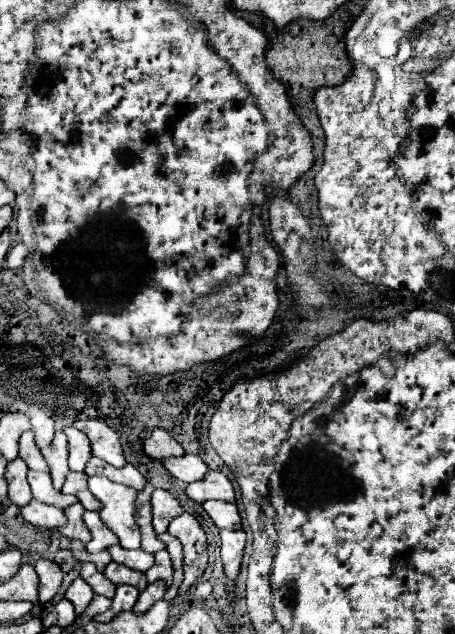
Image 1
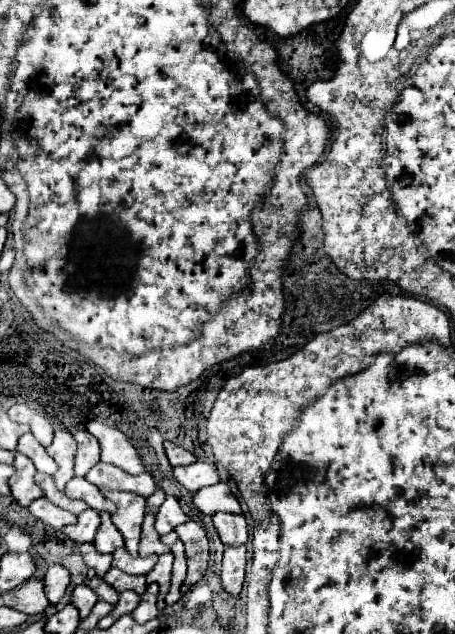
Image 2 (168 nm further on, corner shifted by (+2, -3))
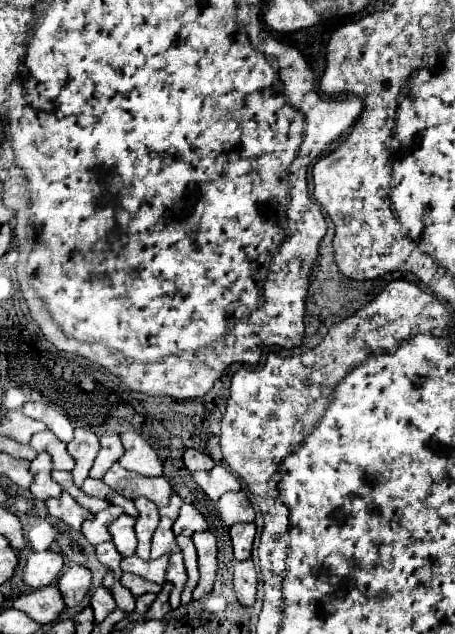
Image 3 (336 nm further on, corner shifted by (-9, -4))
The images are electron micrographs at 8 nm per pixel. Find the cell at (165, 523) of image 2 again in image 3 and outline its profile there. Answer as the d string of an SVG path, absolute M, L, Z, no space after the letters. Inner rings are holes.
M183 504L181 510L179 510L179 518L175 520L173 524L173 532L175 534L185 534L185 536L191 536L193 532L199 532L199 530L207 530L207 522L205 518L201 516L201 512L195 510L195 506L191 504Z

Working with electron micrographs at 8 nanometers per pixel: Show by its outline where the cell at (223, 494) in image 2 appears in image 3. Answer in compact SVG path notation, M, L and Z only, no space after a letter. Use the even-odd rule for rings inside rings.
M243 490L223 494L217 502L217 510L227 526L233 526L237 522L255 522L255 510Z

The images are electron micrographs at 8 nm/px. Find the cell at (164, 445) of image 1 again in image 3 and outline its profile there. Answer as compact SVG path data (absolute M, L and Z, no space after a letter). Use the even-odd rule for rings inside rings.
M187 448L185 450L183 462L185 462L185 466L189 470L207 470L207 468L213 468L215 466L215 462L207 454L203 454L203 452L195 450L195 448Z

